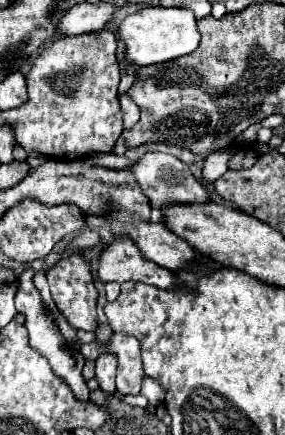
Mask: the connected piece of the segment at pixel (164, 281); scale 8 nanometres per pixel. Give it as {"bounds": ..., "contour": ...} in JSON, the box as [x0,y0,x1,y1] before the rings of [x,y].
{"bounds":[97,238,175,288],"contour":[[[121,238],[111,242],[107,248],[99,254],[99,270],[97,276],[101,282],[145,282],[155,284],[159,288],[173,288],[175,278],[169,270],[153,264],[151,260],[145,260],[137,246],[129,238]]]}

